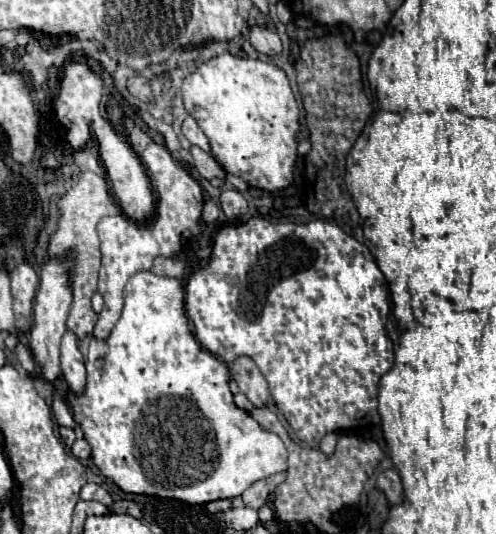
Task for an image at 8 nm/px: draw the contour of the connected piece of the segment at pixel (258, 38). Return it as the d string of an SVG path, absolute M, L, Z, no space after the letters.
M251 27L251 45L265 55L281 53L281 39L269 27Z

